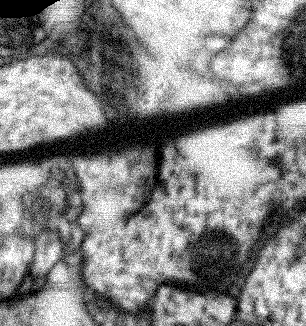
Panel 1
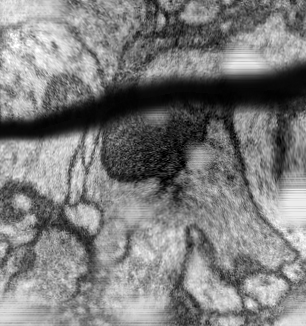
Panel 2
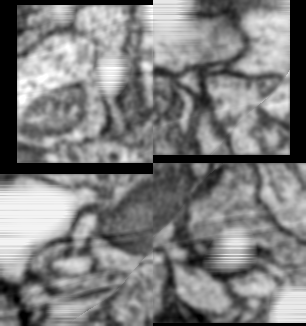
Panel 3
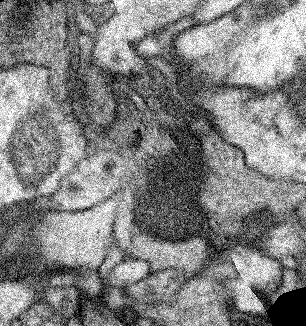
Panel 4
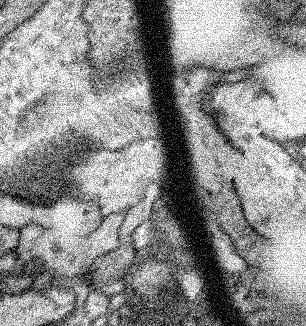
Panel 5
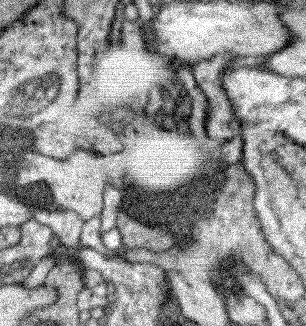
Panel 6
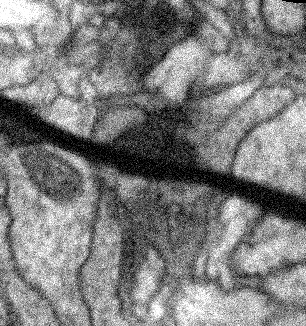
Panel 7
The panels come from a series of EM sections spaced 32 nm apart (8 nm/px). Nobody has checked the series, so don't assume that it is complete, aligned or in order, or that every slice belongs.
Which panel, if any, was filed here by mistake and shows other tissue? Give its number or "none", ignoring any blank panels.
1

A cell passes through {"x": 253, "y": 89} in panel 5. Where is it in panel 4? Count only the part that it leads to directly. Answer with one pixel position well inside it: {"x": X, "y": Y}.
{"x": 268, "y": 35}

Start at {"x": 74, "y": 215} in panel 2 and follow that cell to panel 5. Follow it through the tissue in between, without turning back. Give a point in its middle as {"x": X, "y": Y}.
{"x": 146, "y": 234}

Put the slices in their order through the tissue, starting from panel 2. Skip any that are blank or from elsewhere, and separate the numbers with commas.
2, 4, 3, 6, 7, 5

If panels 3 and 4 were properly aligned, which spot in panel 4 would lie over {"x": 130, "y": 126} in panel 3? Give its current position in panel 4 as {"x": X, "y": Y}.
{"x": 106, "y": 135}

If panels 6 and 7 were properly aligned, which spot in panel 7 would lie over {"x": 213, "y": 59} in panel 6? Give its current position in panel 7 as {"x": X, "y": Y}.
{"x": 220, "y": 281}

